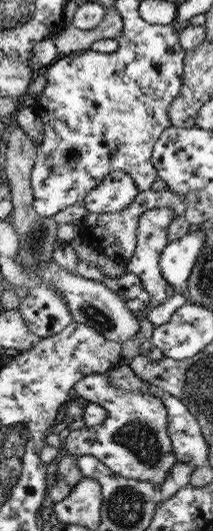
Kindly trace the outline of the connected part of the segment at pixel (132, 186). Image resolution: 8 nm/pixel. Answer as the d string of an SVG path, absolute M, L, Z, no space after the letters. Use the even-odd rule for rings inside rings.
M113 171L87 193L84 206L88 213L115 213L131 205L140 192L131 175Z

